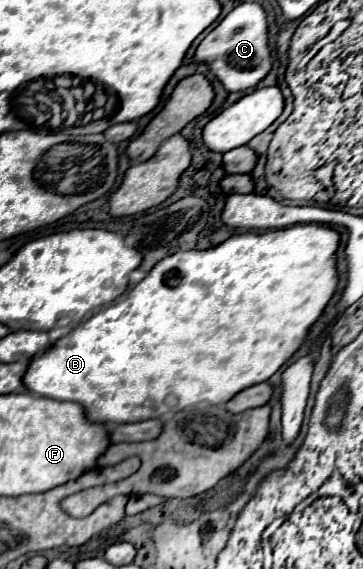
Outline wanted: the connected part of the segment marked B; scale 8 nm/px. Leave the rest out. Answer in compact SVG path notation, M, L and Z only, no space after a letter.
M293 225L293 227L285 227L279 231L267 231L267 233L234 234L227 241L223 241L221 245L205 249L205 251L173 253L173 255L165 257L163 261L159 261L149 271L149 275L137 287L133 287L129 291L127 299L117 301L115 305L93 315L89 321L77 325L73 329L73 333L67 335L67 339L59 339L57 343L53 343L53 347L47 353L43 353L35 361L31 361L31 365L27 369L27 383L25 385L29 391L35 391L37 395L43 395L49 399L81 403L87 409L87 417L91 417L93 421L99 421L99 423L135 423L135 421L145 421L145 419L157 419L165 411L183 409L185 399L179 399L181 385L173 387L173 383L177 379L189 379L187 381L189 391L197 393L199 401L209 401L211 405L223 405L231 397L235 397L235 393L239 393L251 385L267 381L303 345L309 329L313 327L313 323L317 323L321 319L327 303L335 295L335 289L337 289L337 269L335 269L337 247L339 247L339 233L335 229L325 227L325 225Z

